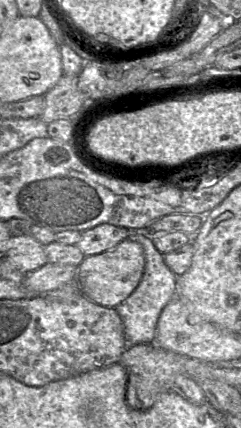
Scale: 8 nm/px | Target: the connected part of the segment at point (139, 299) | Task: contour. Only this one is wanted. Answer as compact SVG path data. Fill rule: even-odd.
M132 231L128 239L140 243L145 254L145 269L136 289L116 309L123 321L128 345L155 343L157 323L168 302L177 295L177 276L166 265L163 254L153 244L147 232Z

